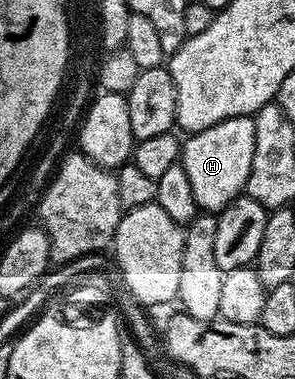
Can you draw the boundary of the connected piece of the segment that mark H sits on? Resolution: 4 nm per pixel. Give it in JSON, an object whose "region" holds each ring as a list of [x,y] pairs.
{"region":[[[249,116],[228,118],[216,126],[185,137],[180,163],[188,173],[194,201],[206,214],[217,214],[237,196],[243,195],[248,174],[252,170],[252,150],[256,146],[256,130]]]}

